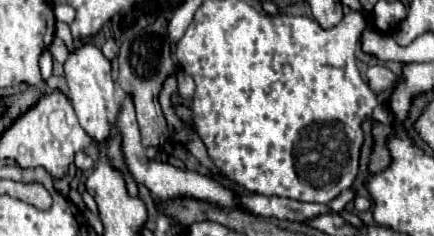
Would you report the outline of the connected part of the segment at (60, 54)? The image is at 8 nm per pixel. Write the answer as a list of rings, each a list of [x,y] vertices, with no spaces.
[[[54,38],[48,50],[50,50],[50,54],[54,56],[54,60],[58,60],[60,64],[64,64],[64,60],[68,58],[68,48],[66,48],[66,44],[64,44],[60,38]]]

